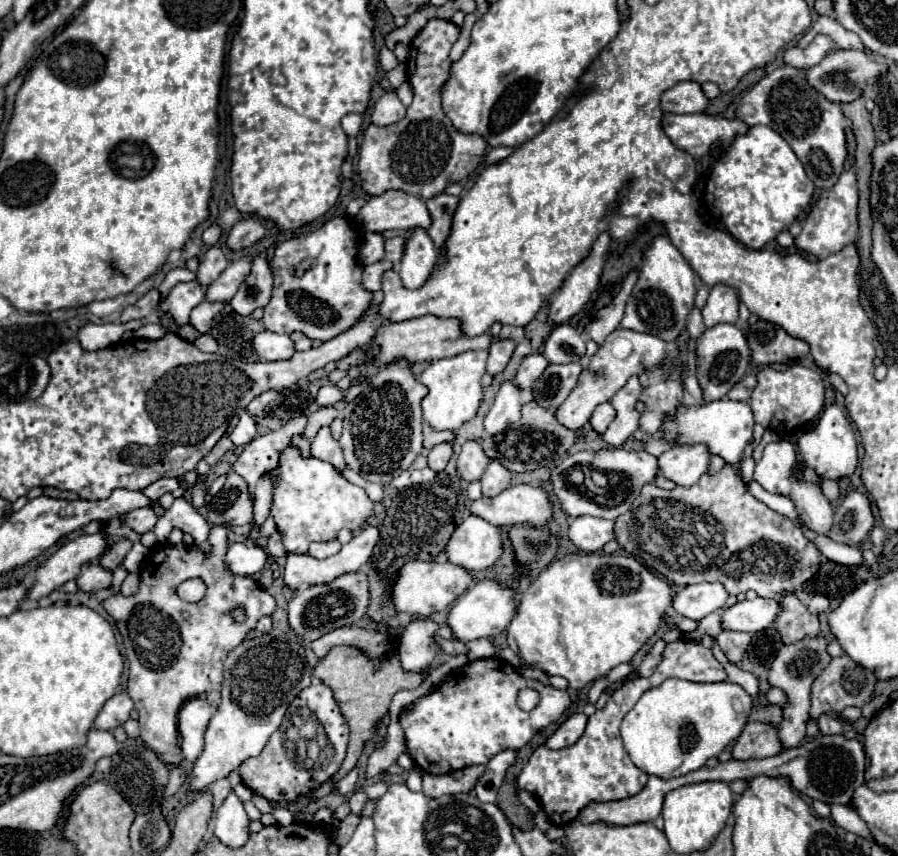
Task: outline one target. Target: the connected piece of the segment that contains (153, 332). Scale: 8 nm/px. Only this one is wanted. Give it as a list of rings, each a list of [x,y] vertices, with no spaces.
[[[145,324],[145,326],[141,326],[139,330],[133,332],[135,338],[149,338],[149,340],[159,340],[165,334],[167,334],[167,330],[159,324]]]

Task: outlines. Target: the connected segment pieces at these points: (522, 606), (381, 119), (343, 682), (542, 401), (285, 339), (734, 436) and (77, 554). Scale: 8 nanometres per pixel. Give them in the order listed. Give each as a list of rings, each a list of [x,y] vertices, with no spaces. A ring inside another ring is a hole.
[[[567,554],[549,564],[537,580],[521,594],[517,614],[507,626],[507,644],[519,654],[525,666],[543,670],[549,676],[563,676],[569,688],[581,690],[605,676],[611,668],[629,662],[633,654],[657,632],[661,614],[671,608],[673,592],[667,580],[655,576],[633,556],[623,554]]]
[[[395,90],[385,92],[371,108],[371,122],[377,126],[389,126],[405,116],[405,106],[397,98]]]
[[[337,646],[337,648],[331,648],[329,654],[317,662],[317,666],[313,668],[313,676],[319,678],[323,684],[327,684],[333,690],[333,698],[337,700],[337,704],[341,708],[341,714],[345,716],[345,720],[349,724],[349,746],[347,746],[347,756],[345,756],[341,768],[331,776],[331,780],[327,780],[325,784],[321,784],[319,788],[315,788],[311,792],[313,798],[323,798],[323,796],[331,794],[331,786],[337,780],[345,778],[355,768],[355,764],[357,764],[357,760],[361,756],[363,744],[369,738],[373,738],[375,724],[387,714],[393,696],[399,690],[415,690],[425,680],[427,674],[405,672],[401,668],[397,652],[391,654],[391,656],[381,658],[381,664],[375,664],[357,648]]]
[[[549,364],[545,372],[541,374],[541,380],[533,386],[533,394],[539,406],[555,410],[559,408],[569,392],[577,386],[579,374],[581,374],[581,364]]]
[[[263,330],[253,336],[253,350],[261,360],[287,360],[295,354],[295,346],[287,334],[275,334]]]
[[[713,400],[713,402],[699,402],[699,404],[691,404],[691,406],[681,406],[675,412],[675,418],[665,420],[665,424],[661,424],[661,432],[659,436],[673,446],[679,444],[705,444],[707,452],[711,456],[721,456],[725,460],[725,464],[729,466],[737,466],[741,464],[743,458],[743,450],[747,446],[747,442],[753,436],[753,414],[749,404],[745,402],[733,402],[733,400]]]
[[[97,532],[93,536],[79,536],[67,542],[35,570],[35,582],[31,584],[27,598],[39,600],[43,596],[49,596],[67,580],[73,580],[81,564],[97,560],[105,552],[105,548],[107,544],[103,532]]]

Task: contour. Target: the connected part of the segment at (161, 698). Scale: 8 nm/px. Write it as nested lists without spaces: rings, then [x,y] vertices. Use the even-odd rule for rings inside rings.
[[[211,526],[207,542],[211,546],[209,552],[199,550],[195,544],[163,544],[155,548],[141,570],[139,590],[133,596],[117,592],[103,602],[103,608],[115,620],[125,642],[129,660],[127,694],[139,712],[141,738],[153,752],[157,752],[159,760],[169,766],[179,766],[183,762],[177,732],[177,712],[181,704],[189,698],[205,696],[211,706],[217,706],[221,700],[219,692],[227,654],[243,642],[261,616],[271,616],[275,610],[275,600],[265,588],[249,576],[229,572],[223,564],[223,554],[227,552],[229,542],[227,528]],[[189,578],[203,578],[207,584],[205,596],[195,604],[181,600],[175,592],[179,582]],[[235,606],[243,606],[247,612],[243,624],[235,624],[229,614]]]

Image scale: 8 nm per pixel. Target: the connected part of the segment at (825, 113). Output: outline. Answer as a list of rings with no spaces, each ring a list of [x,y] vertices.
[[[779,66],[765,74],[755,86],[745,92],[735,110],[735,118],[743,120],[747,126],[765,124],[781,134],[805,166],[811,182],[821,190],[831,188],[843,172],[847,146],[841,106],[837,102],[825,100],[821,92],[809,86],[809,82],[805,80],[805,70]]]

